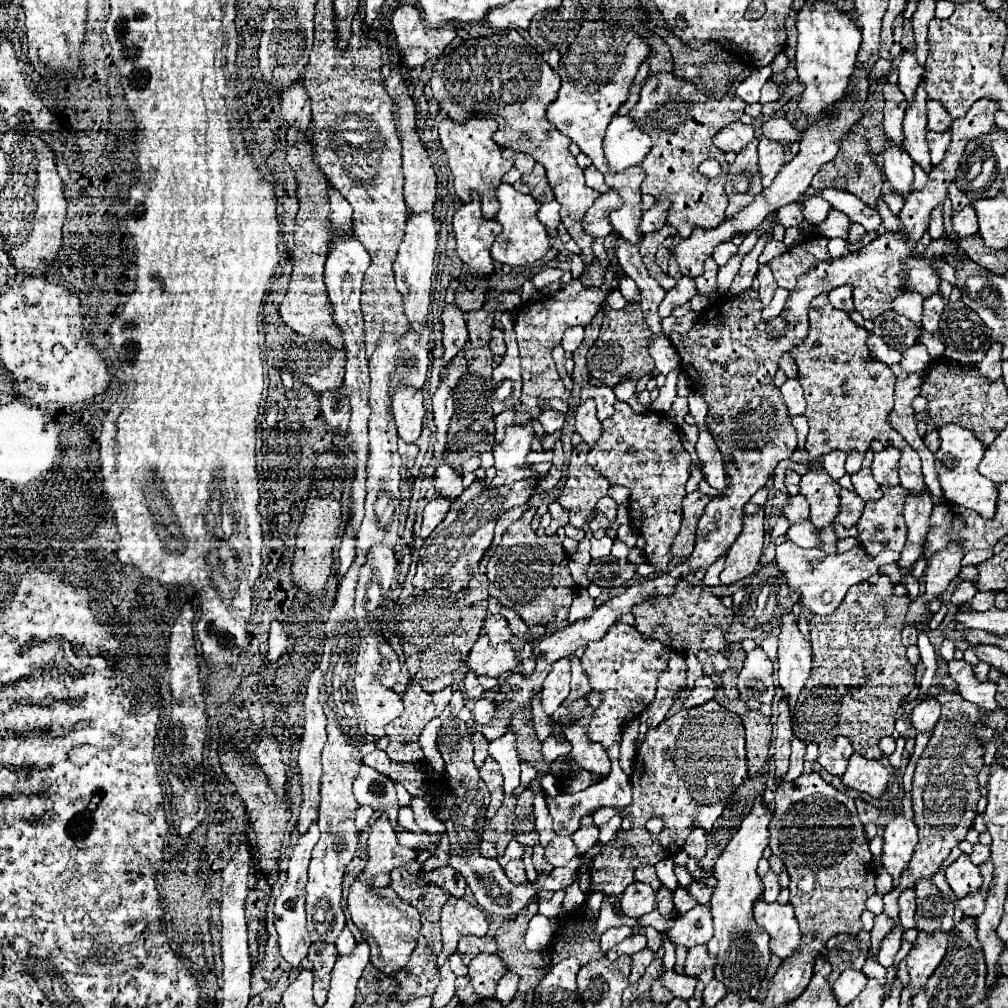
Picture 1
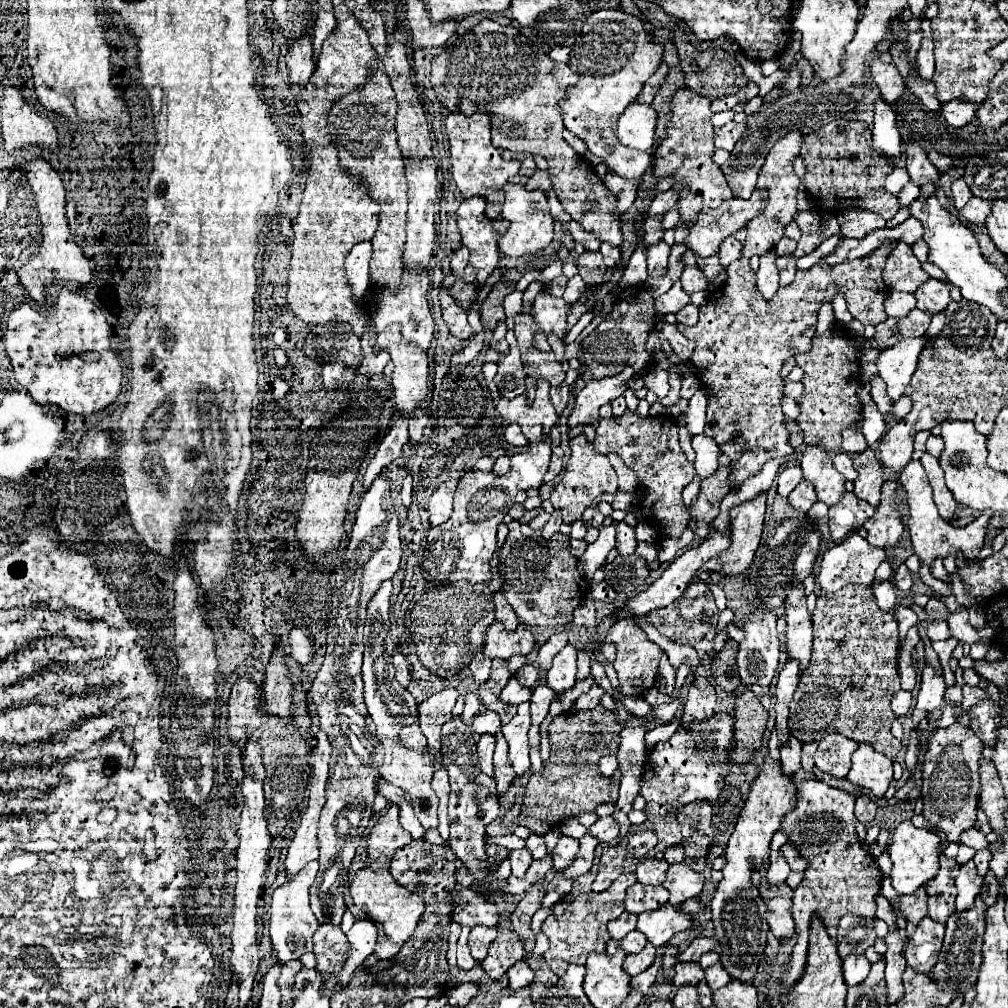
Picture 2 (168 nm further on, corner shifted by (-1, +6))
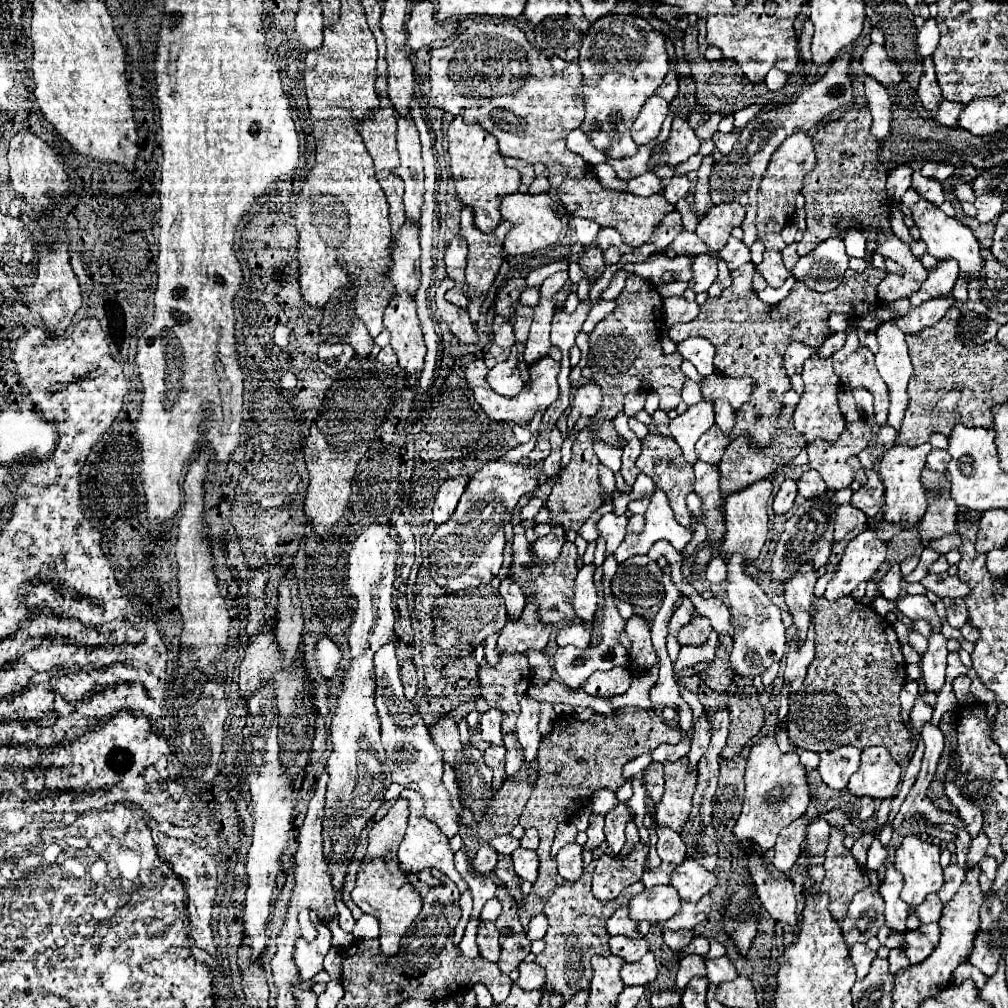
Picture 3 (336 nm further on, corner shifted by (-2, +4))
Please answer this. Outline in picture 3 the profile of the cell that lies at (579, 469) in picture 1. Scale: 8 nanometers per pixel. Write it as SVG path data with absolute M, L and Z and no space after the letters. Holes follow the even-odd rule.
M589 427L579 431L579 435L575 437L573 457L557 479L557 483L553 485L547 505L551 509L551 521L573 531L579 531L583 523L591 517L591 513L595 513L603 505L603 489L599 483L599 459L593 453L593 439L589 435Z

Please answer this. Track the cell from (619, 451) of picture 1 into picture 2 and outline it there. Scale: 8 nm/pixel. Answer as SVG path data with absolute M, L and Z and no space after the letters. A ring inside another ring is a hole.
M626 411L618 421L602 419L596 427L594 447L602 455L610 451L618 453L622 461L636 471L646 487L646 493L642 493L642 511L656 521L654 525L662 537L678 537L688 527L690 513L682 503L682 491L696 477L696 469L686 461L686 455L678 445L678 427L672 417L640 419L636 413Z

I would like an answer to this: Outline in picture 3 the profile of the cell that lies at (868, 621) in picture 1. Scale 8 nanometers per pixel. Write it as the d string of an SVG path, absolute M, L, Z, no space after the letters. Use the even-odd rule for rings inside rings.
M851 595L829 601L817 597L813 605L815 659L791 701L787 733L795 747L815 753L841 745L859 749L883 745L893 761L901 763L911 751L909 731L899 717L899 691L905 683L905 661L893 625L871 605Z

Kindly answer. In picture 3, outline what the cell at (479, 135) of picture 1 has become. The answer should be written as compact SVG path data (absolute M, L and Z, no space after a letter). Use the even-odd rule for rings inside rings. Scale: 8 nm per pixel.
M455 117L449 125L449 157L451 157L451 175L455 181L457 195L465 205L471 205L475 211L475 225L481 231L493 231L499 221L501 199L509 193L515 193L521 185L521 175L517 169L511 169L503 163L503 157L497 149L497 139L485 131L479 123L465 123L463 117Z

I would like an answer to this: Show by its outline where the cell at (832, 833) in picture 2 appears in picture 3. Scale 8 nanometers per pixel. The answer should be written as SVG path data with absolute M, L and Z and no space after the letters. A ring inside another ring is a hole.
M833 827L823 863L825 877L821 881L821 891L829 893L829 911L837 923L843 923L853 895L869 885L867 871L855 861L851 849L843 845L843 839L843 827Z

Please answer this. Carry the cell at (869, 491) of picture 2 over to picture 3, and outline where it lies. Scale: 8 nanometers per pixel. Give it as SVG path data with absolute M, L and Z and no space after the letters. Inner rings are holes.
M865 469L865 475L867 475L867 485L863 485L853 493L851 505L861 509L867 517L875 517L883 507L883 481L873 469Z

